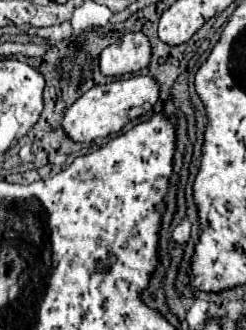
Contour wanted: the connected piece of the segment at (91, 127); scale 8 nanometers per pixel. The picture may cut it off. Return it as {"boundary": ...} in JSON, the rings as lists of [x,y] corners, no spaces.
{"boundary":[[[134,75],[128,79],[116,79],[106,85],[96,85],[90,91],[86,91],[64,115],[62,127],[66,135],[72,141],[94,141],[98,137],[108,137],[112,133],[118,133],[124,125],[130,123],[130,109],[132,107],[152,107],[160,97],[160,85],[158,81],[148,75]]]}

